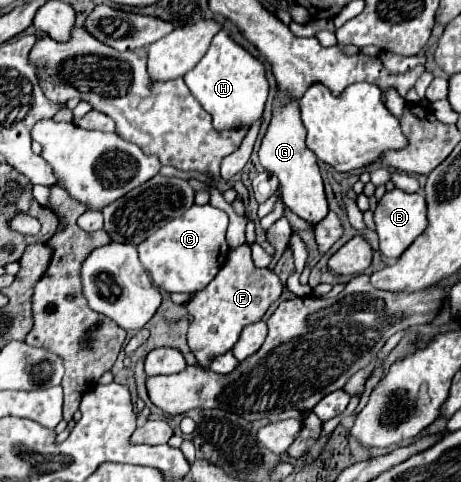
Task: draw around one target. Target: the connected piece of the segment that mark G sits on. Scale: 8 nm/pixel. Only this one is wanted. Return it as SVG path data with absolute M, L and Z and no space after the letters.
M275 98L273 120L267 128L263 142L261 142L259 160L261 160L263 168L271 170L279 178L283 204L293 214L297 214L301 220L305 220L313 226L319 224L327 216L329 208L327 208L327 200L325 200L325 192L323 192L323 180L319 174L315 154L305 146L305 128L303 128L303 122L299 118L297 102L289 102L287 106L279 108L277 98Z

